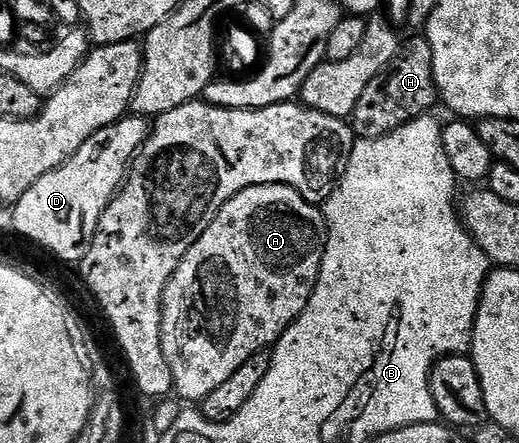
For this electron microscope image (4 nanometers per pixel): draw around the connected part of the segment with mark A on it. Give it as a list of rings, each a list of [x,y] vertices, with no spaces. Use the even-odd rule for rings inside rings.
[[[254,185],[245,191],[238,193],[233,199],[221,207],[219,214],[205,227],[201,239],[189,247],[189,251],[181,259],[177,271],[169,279],[169,283],[163,292],[163,314],[161,315],[161,347],[165,355],[165,363],[169,363],[169,371],[173,375],[174,396],[184,397],[187,401],[201,403],[209,391],[214,391],[216,387],[221,387],[241,363],[245,363],[253,355],[270,350],[275,342],[279,340],[287,328],[292,325],[305,311],[309,299],[315,290],[315,284],[321,271],[323,262],[323,246],[327,243],[327,223],[325,213],[318,204],[307,201],[295,189],[290,189],[287,185]]]

